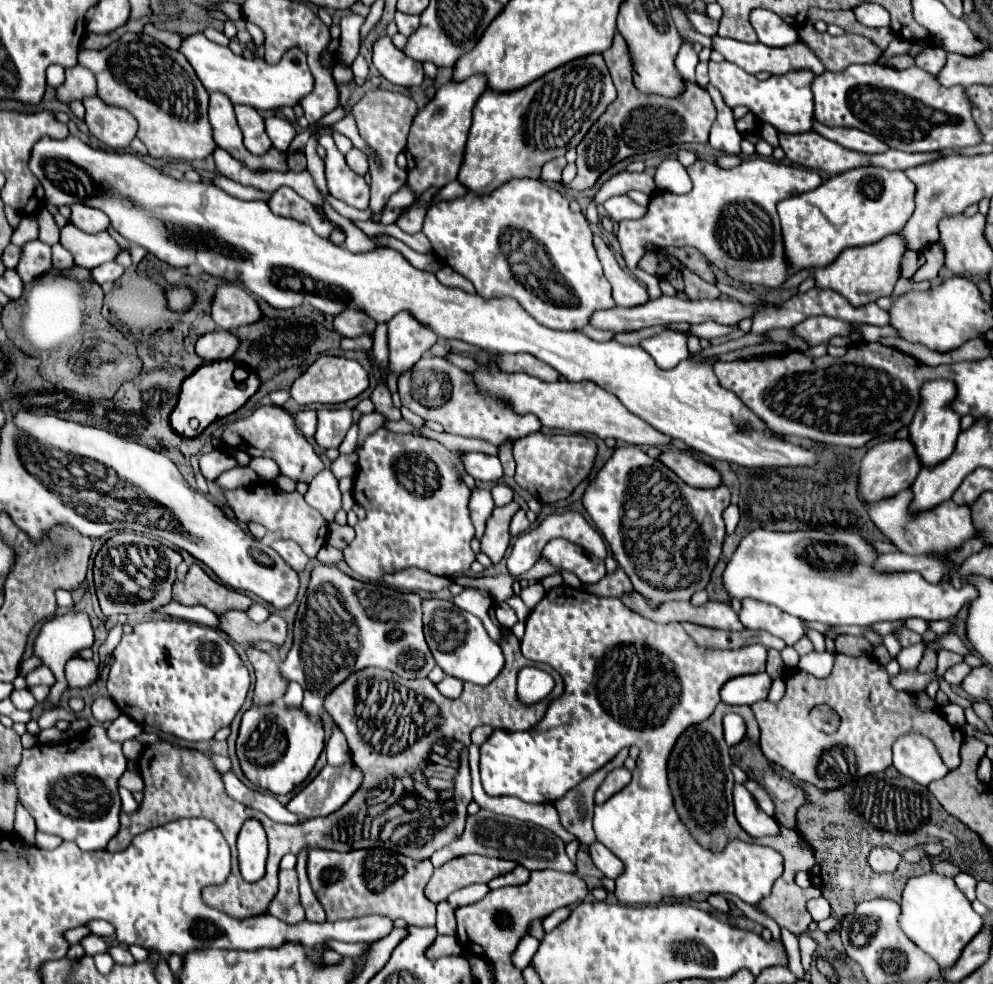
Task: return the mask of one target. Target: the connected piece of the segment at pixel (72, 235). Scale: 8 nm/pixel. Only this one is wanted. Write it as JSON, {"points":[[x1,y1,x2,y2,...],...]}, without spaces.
{"points":[[66,224,62,228,60,244,74,256,74,264,90,270,114,260,114,256,118,254,118,244,108,232,86,234,72,224]]}

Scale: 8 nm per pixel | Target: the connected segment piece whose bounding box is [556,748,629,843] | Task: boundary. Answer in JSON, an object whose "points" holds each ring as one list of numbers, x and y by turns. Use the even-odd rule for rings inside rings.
{"points":[[622,748,608,764,602,766,598,772,582,780,578,788,570,790,562,800,556,802,556,808,560,810,560,822,568,832,574,832,574,836,589,836,589,843,596,840,593,829,593,815,595,807,595,792,606,774,618,766,624,766,624,760,629,755,629,748],[579,831,589,831,589,834,576,834]]}

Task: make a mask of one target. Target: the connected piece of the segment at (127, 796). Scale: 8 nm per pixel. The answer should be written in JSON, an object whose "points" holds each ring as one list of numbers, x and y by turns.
{"points":[[120,790,120,798,122,798,122,810,124,812,136,812,140,808,140,804,134,800,134,796,128,790]]}

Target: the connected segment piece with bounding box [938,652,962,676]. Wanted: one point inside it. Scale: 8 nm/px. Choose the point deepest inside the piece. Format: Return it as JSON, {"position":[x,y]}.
{"position":[944,659]}

